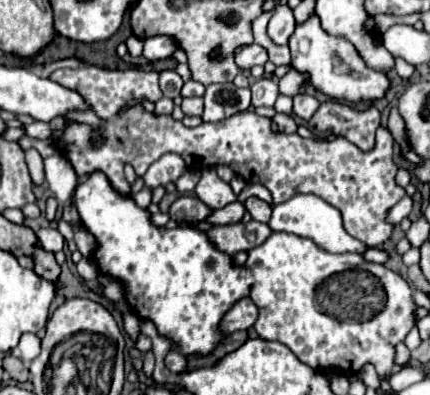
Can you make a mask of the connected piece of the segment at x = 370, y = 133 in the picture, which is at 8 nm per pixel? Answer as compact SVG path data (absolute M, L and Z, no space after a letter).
M327 100L309 120L309 126L323 134L343 136L361 150L375 146L375 130L381 124L381 114L375 106L349 106L345 102Z

